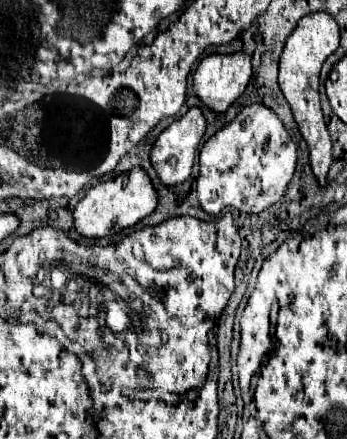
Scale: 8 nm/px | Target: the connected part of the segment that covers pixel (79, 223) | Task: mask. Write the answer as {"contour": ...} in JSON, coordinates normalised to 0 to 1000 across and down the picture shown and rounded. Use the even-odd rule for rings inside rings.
{"contour":[[[383,380],[378,390],[349,394],[326,412],[280,417],[256,431],[256,440],[216,472],[216,522],[245,540],[314,540],[360,517],[383,517],[412,494],[435,490],[452,462],[458,449],[429,399],[406,380]]]}

